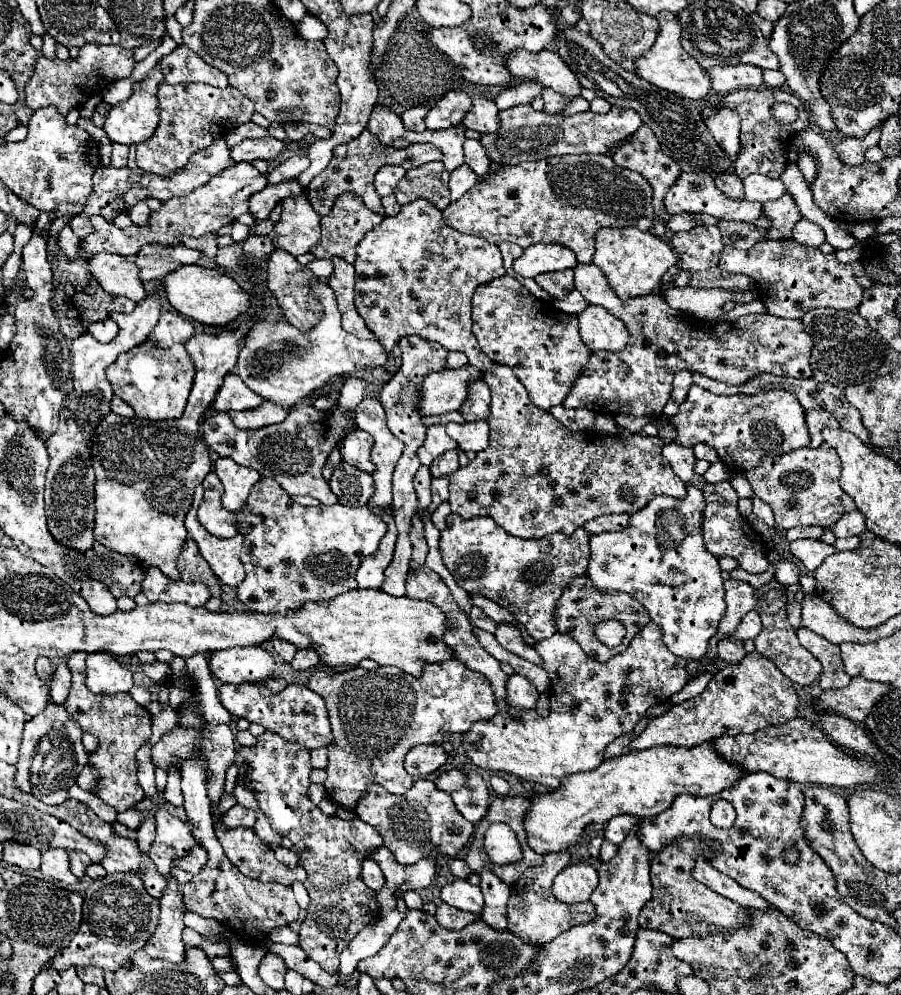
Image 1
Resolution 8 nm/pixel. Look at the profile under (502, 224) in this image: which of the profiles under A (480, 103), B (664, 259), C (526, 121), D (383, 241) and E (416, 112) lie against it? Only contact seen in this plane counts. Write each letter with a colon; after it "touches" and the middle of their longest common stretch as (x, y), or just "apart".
A: apart
B: touches (616, 227)
C: touches (557, 155)
D: touches (465, 233)
E: apart

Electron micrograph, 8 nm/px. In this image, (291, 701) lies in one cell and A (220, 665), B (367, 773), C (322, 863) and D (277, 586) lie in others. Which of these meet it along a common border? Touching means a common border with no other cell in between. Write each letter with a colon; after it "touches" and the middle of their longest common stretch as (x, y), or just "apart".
A: touches (242, 682)
B: touches (327, 713)
C: touches (288, 741)
D: apart

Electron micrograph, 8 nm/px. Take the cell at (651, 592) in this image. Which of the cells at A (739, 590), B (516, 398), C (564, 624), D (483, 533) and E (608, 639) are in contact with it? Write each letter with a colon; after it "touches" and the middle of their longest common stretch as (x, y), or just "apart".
A: touches (717, 627)
B: touches (661, 495)
C: touches (624, 593)
D: touches (589, 553)
E: apart

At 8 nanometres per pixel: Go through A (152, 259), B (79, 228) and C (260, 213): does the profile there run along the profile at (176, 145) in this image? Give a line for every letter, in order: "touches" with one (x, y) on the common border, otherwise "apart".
A: apart
B: touches (185, 165)
C: apart

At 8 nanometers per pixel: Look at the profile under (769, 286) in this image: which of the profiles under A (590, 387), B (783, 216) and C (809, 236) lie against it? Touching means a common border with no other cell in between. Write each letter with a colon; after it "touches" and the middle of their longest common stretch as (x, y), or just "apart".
A: touches (782, 316)
B: touches (778, 240)
C: touches (804, 244)

